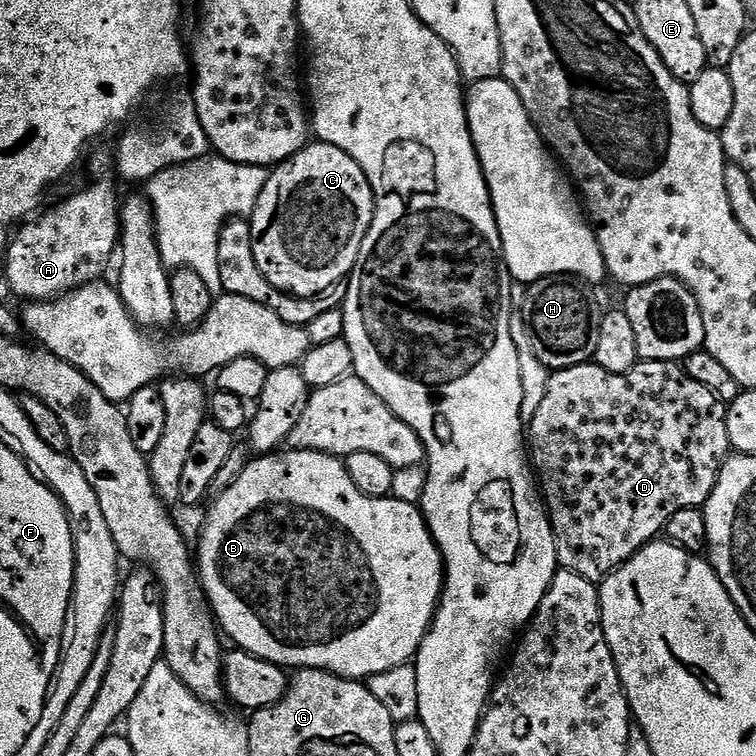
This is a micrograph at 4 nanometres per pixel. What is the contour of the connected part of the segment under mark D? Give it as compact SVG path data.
M645 360L637 362L629 372L610 374L610 370L602 370L602 366L589 362L569 368L557 368L549 375L546 398L542 398L538 414L534 414L531 424L527 425L526 444L530 449L530 463L542 493L544 507L548 510L548 520L552 523L557 565L563 571L582 574L582 578L586 578L591 584L599 585L635 552L641 552L647 544L653 543L663 533L666 522L670 522L672 515L678 514L678 510L703 508L718 482L718 474L725 460L730 455L728 410L715 394L706 390L706 386L694 382L694 378L690 378L690 374L686 374L679 363L670 360Z

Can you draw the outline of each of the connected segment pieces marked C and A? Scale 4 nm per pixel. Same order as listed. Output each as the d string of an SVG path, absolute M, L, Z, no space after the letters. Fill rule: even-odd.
M309 142L304 145L302 151L294 153L288 160L281 160L269 171L266 186L262 186L262 194L258 194L258 202L254 206L250 217L254 262L263 276L278 290L282 290L290 296L315 298L327 292L335 284L347 281L348 277L351 276L352 267L358 262L358 254L362 250L362 238L366 238L375 213L376 196L372 192L372 187L362 170L362 166L358 166L358 162L354 162L354 158L350 158L350 154L346 154L346 150L338 150L338 146L330 146L323 142Z
M111 151L95 152L87 157L86 165L96 181L69 200L54 205L49 212L41 211L35 217L36 224L25 223L11 237L4 276L9 290L23 302L57 300L76 288L95 284L117 255L122 196L116 193L118 176L114 171L114 156Z

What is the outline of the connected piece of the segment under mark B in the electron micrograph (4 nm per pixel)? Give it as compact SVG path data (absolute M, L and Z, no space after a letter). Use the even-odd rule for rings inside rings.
M277 450L249 459L234 486L219 493L215 499L204 520L204 529L200 532L198 575L217 625L227 639L229 636L236 643L233 645L239 651L254 654L285 670L321 668L323 672L332 672L336 676L361 682L367 681L374 674L394 670L394 666L407 664L415 657L428 633L428 627L436 617L440 594L444 590L444 559L440 556L428 523L424 521L423 511L417 505L387 496L370 498L362 494L362 490L354 486L341 457L310 450Z

